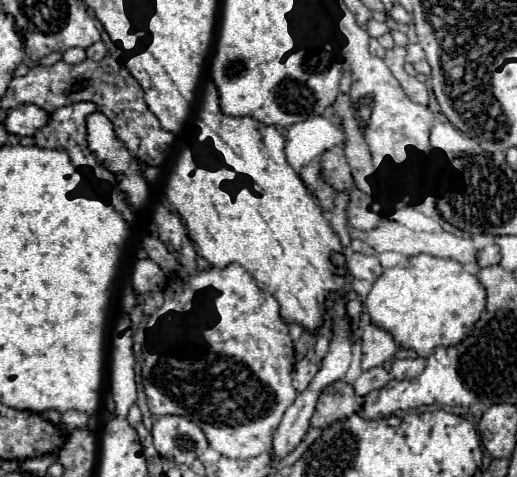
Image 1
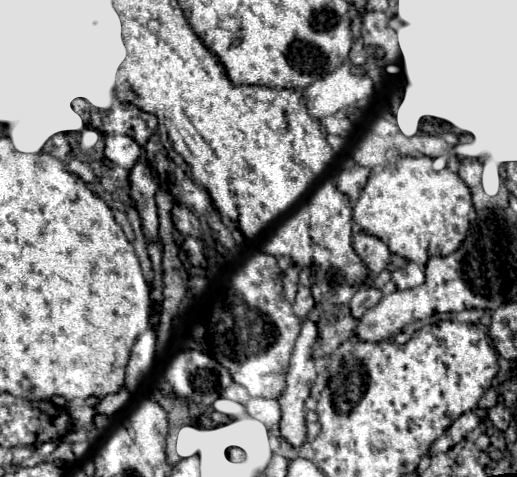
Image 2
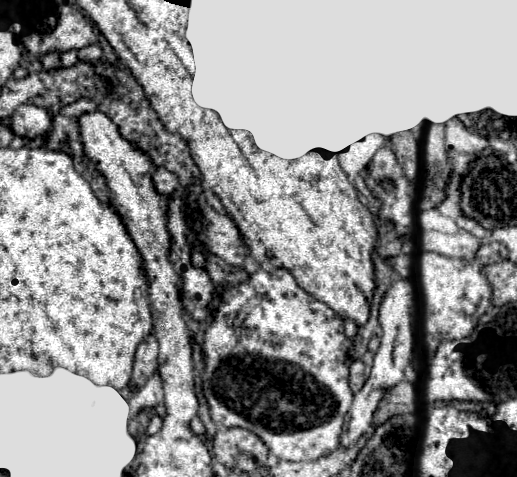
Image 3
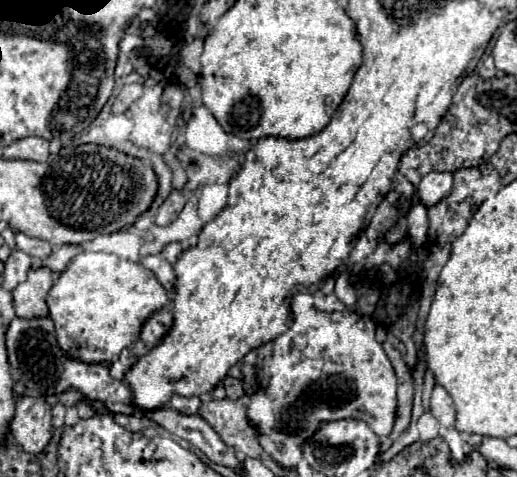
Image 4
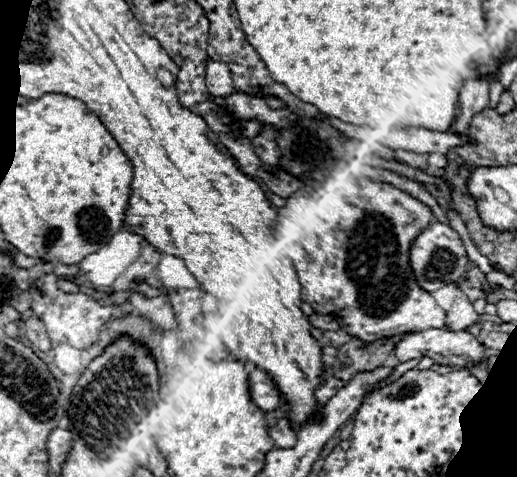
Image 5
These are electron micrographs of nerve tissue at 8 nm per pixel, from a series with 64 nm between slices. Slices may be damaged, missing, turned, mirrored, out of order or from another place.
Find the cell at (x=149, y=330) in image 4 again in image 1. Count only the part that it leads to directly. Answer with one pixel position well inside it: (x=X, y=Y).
(x=379, y=346)

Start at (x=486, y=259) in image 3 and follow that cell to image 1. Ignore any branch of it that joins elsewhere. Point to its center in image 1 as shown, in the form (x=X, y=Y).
(x=491, y=255)

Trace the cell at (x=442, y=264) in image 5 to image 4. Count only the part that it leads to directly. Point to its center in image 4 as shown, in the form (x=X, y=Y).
(x=342, y=449)

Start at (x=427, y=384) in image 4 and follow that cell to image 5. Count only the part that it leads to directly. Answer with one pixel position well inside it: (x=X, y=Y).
(x=416, y=161)

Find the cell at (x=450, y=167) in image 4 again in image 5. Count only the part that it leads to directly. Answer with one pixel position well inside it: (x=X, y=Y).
(x=164, y=8)

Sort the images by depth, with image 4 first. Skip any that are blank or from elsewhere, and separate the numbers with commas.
4, 5, 2, 1, 3

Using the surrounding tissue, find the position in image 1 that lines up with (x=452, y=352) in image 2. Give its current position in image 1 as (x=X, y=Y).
(x=440, y=442)

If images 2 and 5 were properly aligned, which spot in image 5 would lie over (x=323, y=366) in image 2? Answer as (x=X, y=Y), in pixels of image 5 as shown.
(x=388, y=365)

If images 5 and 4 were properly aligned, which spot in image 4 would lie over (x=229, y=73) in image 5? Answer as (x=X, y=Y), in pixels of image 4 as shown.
(x=441, y=199)

